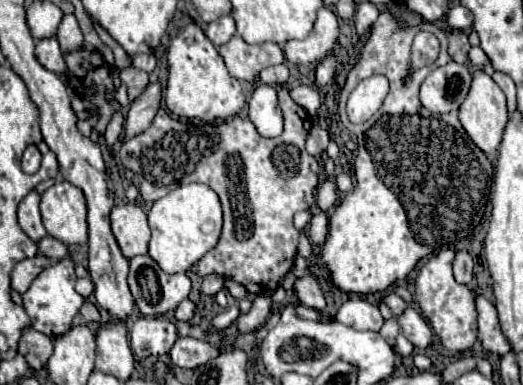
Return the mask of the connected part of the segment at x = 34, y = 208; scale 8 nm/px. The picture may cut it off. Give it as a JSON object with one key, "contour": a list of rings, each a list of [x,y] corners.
{"contour":[[[30,191],[20,207],[18,207],[18,223],[22,227],[22,231],[32,237],[32,239],[44,239],[48,233],[42,225],[42,219],[40,219],[40,211],[38,211],[38,205],[40,205],[40,193],[38,191]]]}

